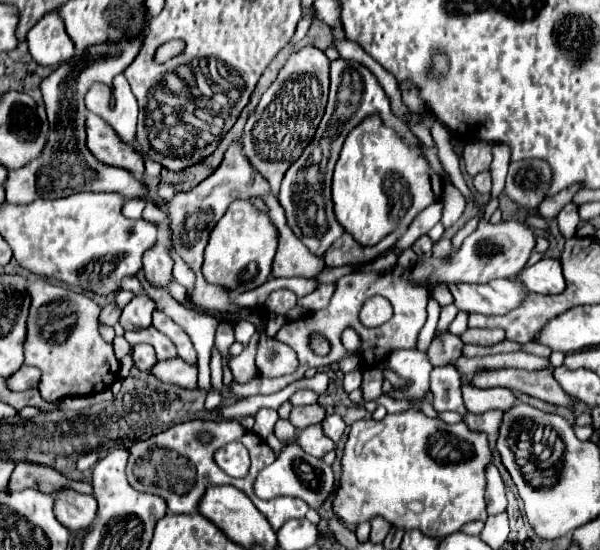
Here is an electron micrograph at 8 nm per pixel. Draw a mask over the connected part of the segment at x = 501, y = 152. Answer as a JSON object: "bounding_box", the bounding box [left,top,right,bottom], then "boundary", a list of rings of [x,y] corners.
{"bounding_box":[486,144,510,205],"boundary":[[[494,144],[492,148],[492,163],[490,173],[492,178],[491,196],[486,205],[494,197],[498,197],[504,189],[505,180],[510,163],[510,148],[505,144]]]}

